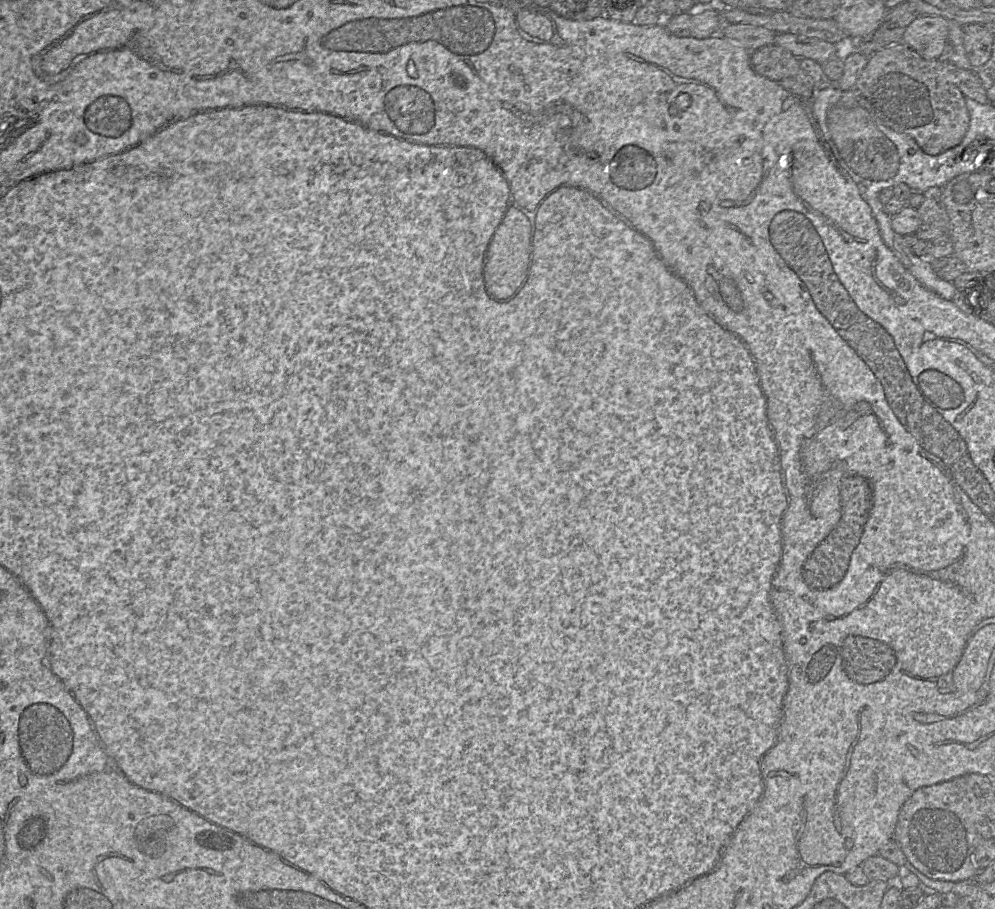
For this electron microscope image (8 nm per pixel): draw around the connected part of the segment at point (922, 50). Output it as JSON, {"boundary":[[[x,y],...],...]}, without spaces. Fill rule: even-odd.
{"boundary":[[[920,15],[906,28],[901,42],[923,59],[942,59],[948,30],[949,20],[940,16]]]}

